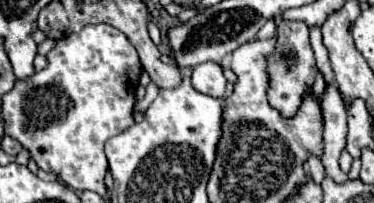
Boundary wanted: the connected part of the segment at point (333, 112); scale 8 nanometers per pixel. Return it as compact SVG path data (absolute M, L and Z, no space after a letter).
M327 83L321 95L321 109L325 119L325 131L323 131L323 143L325 153L321 157L321 163L329 177L333 177L337 183L347 181L347 173L339 169L339 153L345 147L345 135L347 135L347 113L343 95L339 95L339 89L335 83Z

